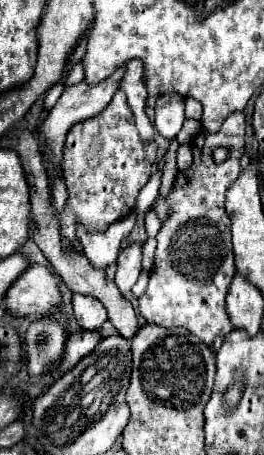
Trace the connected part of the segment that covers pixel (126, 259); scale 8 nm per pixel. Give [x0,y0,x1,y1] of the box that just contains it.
[114,243,142,295]

